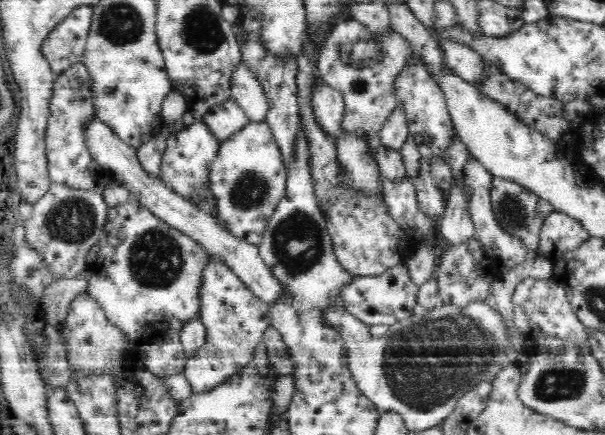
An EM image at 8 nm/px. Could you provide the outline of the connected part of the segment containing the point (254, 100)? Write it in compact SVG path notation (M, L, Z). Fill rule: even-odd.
M240 63L240 67L236 69L236 73L232 77L231 100L244 111L249 123L266 123L270 107L260 83L254 80L243 63Z

